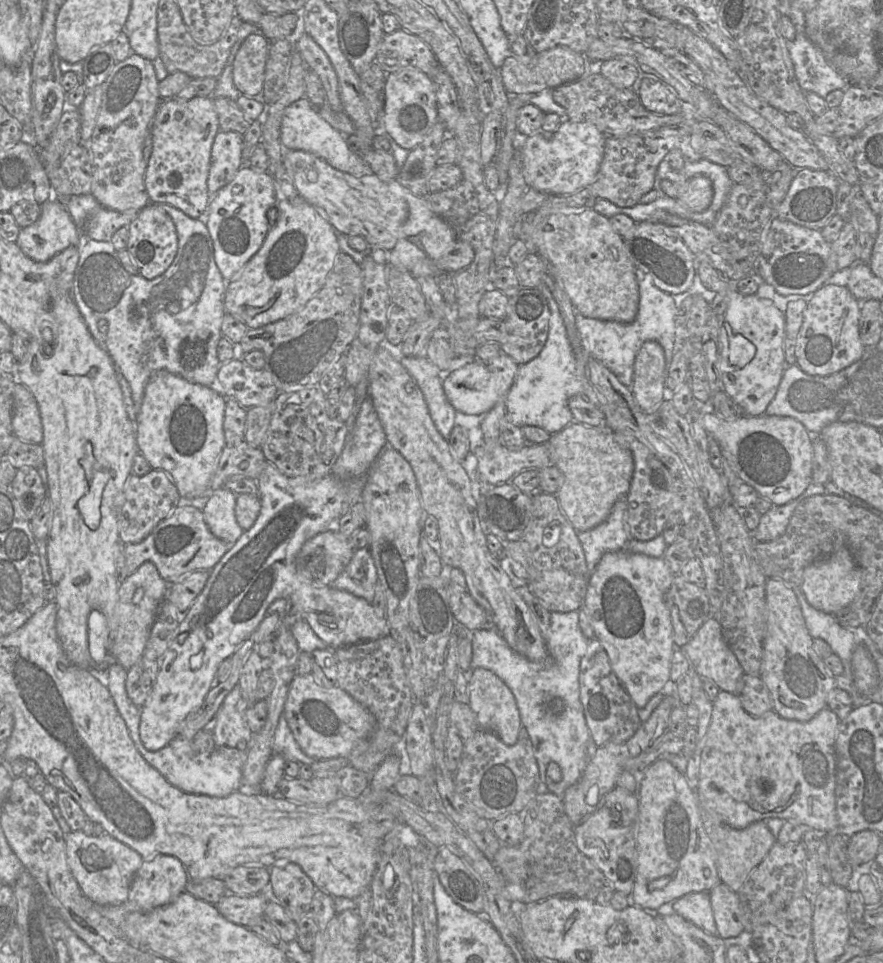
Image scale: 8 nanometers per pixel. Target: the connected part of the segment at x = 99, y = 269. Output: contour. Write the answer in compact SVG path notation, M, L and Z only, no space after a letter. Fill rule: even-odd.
M158 205L172 219L178 237L176 256L163 274L154 279L143 278L140 274L129 274L122 267L117 251L110 241L85 238L80 248L72 287L73 300L90 334L101 348L107 350L116 370L128 381L137 413L145 387L157 371L166 370L193 383L216 386L217 373L221 365L217 347L222 337L221 324L225 314L224 297L227 281L215 263L212 239L206 225L199 219L189 217L171 205ZM103 318L108 322L105 334L97 327L98 321Z

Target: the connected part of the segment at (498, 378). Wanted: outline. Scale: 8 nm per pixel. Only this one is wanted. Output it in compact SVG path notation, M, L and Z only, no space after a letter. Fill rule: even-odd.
M503 352L488 361L473 359L455 368L443 379L443 390L456 412L469 417L482 417L498 401L505 399L515 380L518 368L519 365L508 354Z

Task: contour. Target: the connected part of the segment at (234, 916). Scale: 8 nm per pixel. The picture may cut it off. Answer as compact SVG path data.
M227 893L215 904L219 913L228 921L252 927L264 918L268 899L263 894L239 896Z

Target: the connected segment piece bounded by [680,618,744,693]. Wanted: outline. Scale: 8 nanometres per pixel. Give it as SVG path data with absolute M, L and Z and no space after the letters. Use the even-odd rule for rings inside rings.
M709 618L694 634L692 639L680 648L687 656L692 668L702 677L712 680L720 690L734 693L744 671L733 651L722 635L722 627L716 618Z

